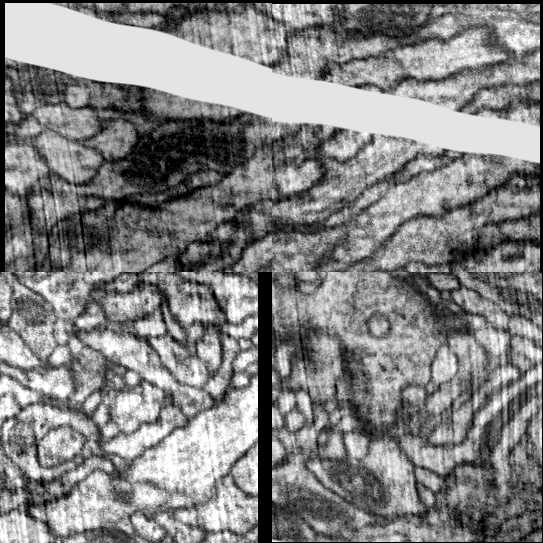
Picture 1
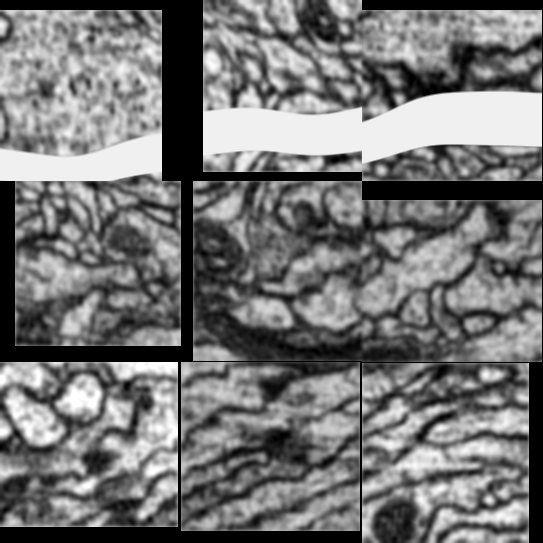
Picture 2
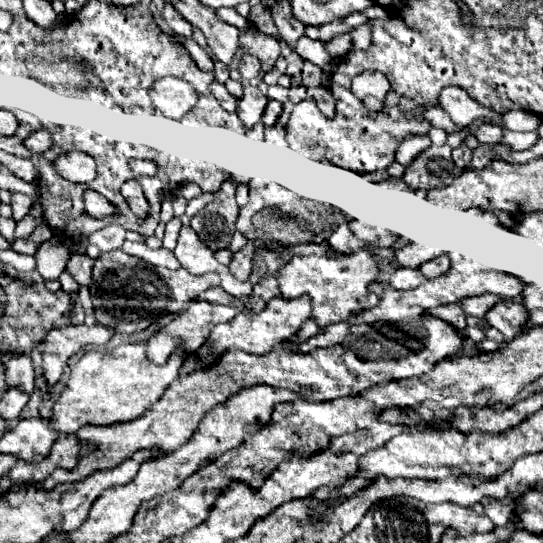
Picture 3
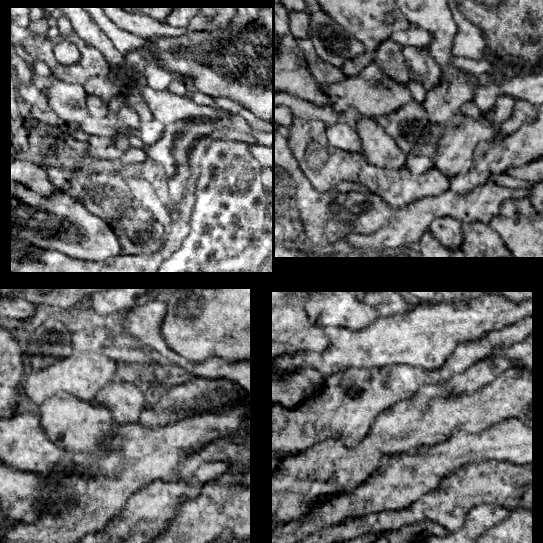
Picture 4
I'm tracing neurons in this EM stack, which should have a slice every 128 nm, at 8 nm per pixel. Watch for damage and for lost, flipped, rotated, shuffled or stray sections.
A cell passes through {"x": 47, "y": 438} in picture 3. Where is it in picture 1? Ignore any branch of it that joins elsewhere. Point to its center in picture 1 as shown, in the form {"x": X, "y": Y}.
{"x": 118, "y": 138}

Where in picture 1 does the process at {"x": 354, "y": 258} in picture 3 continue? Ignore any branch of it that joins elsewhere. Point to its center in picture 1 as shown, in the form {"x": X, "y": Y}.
{"x": 189, "y": 463}

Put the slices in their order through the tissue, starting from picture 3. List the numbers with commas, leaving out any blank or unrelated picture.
3, 2, 1, 4

